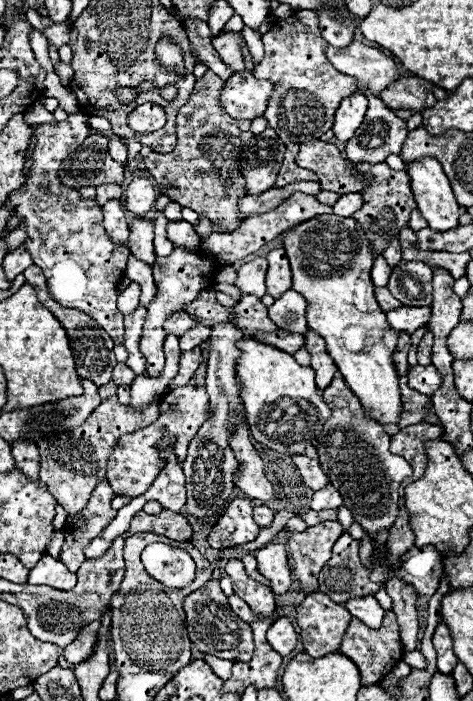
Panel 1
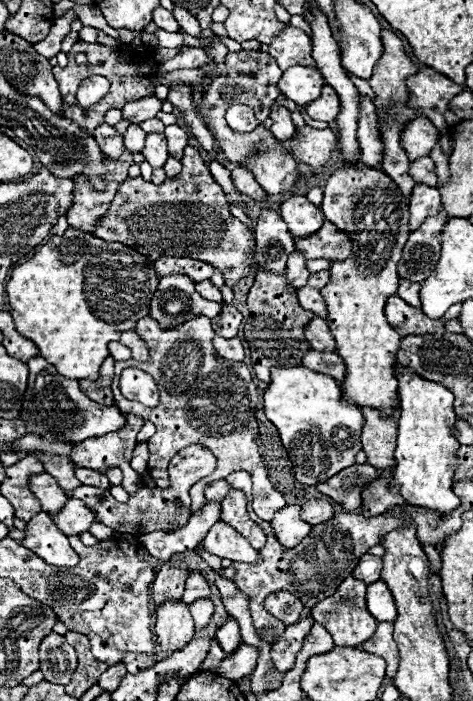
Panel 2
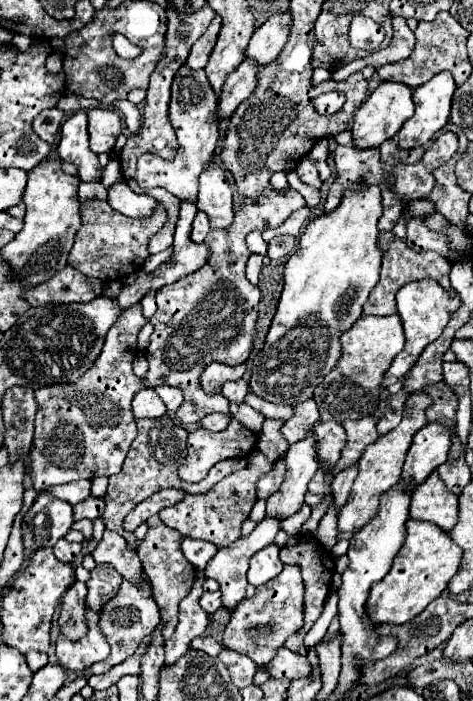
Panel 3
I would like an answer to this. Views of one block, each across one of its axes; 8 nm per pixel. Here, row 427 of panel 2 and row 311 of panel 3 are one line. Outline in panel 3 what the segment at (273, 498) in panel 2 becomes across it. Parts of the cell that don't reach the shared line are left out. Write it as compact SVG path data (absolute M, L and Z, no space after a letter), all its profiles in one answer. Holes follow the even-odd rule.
M266 188L256 202L242 206L234 214L234 222L228 228L208 232L204 244L210 248L210 258L198 272L188 274L178 282L158 290L158 310L150 318L154 332L146 352L150 370L144 378L152 388L168 384L182 390L184 402L176 412L180 422L198 422L210 412L230 414L230 402L220 392L206 394L200 384L200 376L210 362L224 362L234 366L242 360L248 360L252 350L252 340L256 334L254 324L258 316L256 308L260 304L262 292L244 276L244 266L250 256L246 248L246 236L252 230L280 226L294 210L304 206L304 198L292 188L288 188L284 194Z

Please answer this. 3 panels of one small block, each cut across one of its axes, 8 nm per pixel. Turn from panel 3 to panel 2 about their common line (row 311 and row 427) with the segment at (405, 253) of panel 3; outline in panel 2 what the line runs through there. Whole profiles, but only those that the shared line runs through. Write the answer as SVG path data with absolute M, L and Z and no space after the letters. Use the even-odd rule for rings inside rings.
M396 398L396 408L390 416L384 416L376 408L362 408L366 418L362 444L368 454L368 464L376 464L376 468L390 470L394 466L394 446L396 446L396 426L400 418L400 398Z

